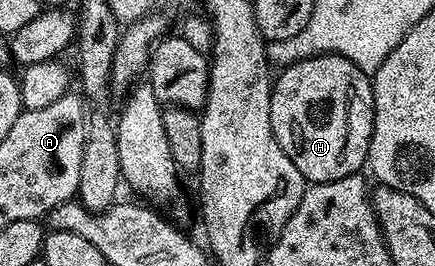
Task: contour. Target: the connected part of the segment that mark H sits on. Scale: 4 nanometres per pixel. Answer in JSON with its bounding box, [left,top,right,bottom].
[271,55,373,184]

